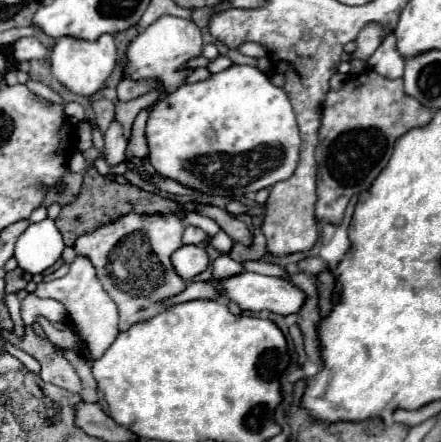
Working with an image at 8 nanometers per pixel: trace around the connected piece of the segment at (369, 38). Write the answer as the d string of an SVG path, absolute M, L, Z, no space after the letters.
M367 24L357 36L357 40L355 40L357 42L357 50L351 56L367 60L377 50L377 46L383 40L383 36L385 36L385 32L383 32L381 24Z

